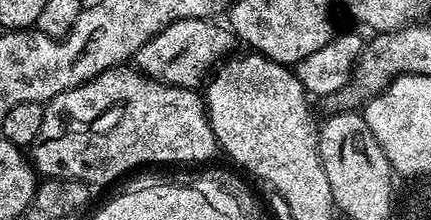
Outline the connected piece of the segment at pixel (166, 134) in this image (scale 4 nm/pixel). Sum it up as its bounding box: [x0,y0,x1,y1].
[31,64,219,188]

